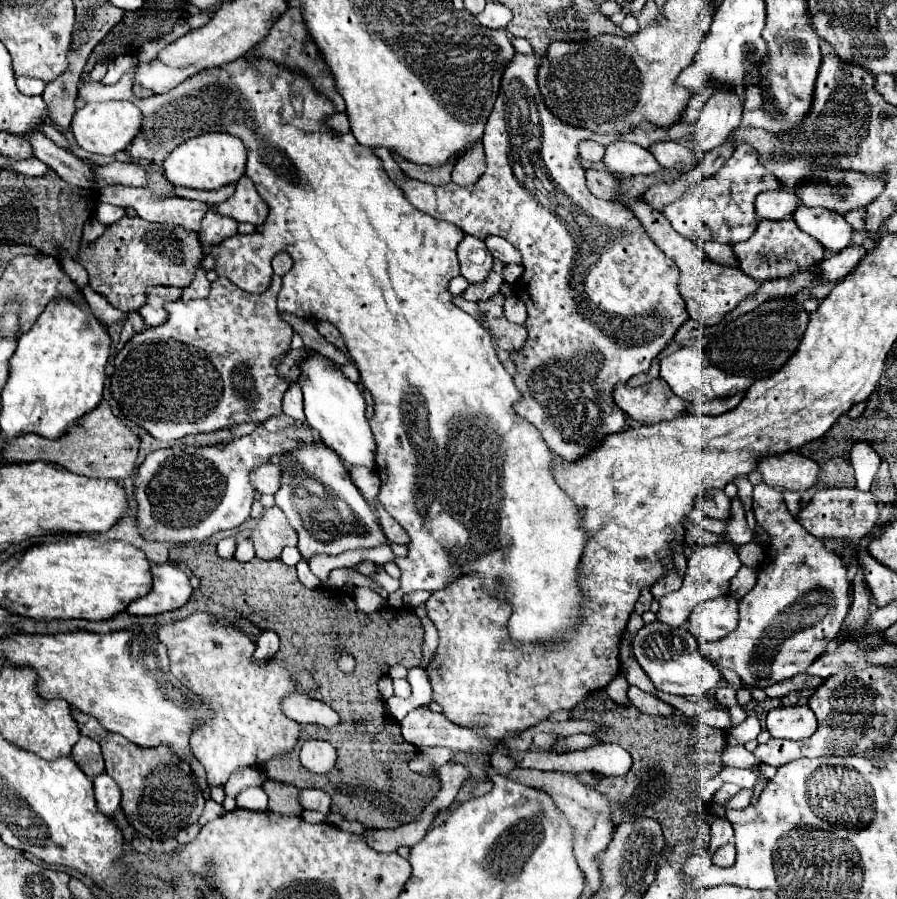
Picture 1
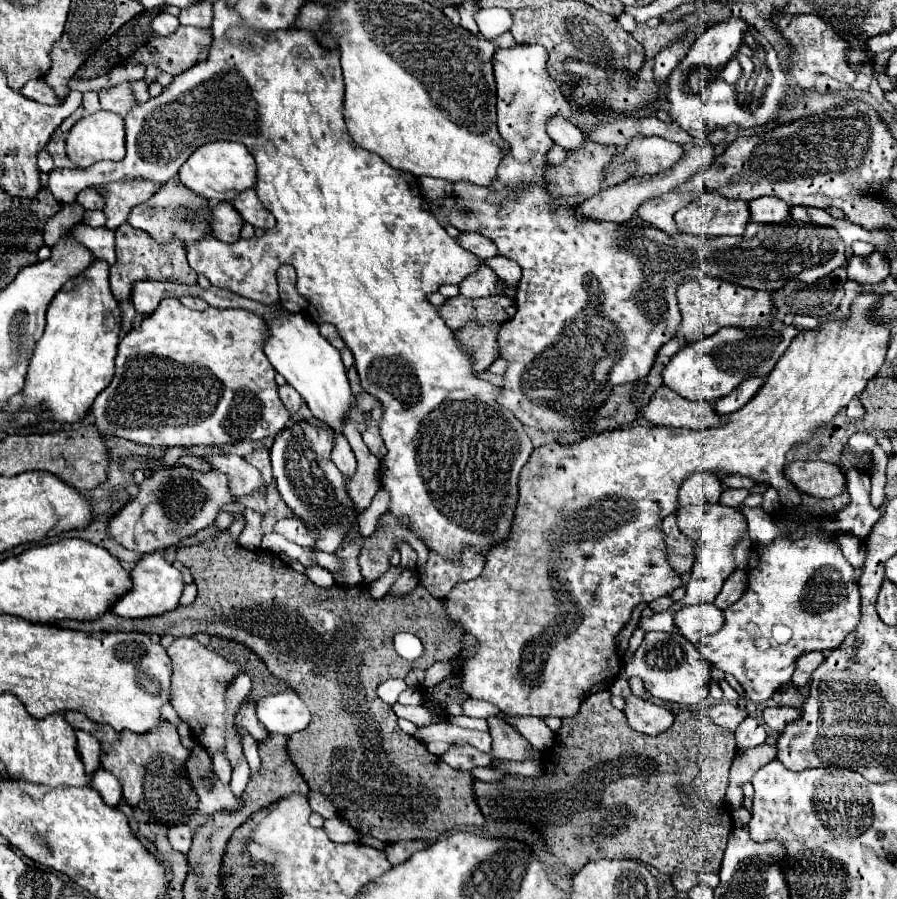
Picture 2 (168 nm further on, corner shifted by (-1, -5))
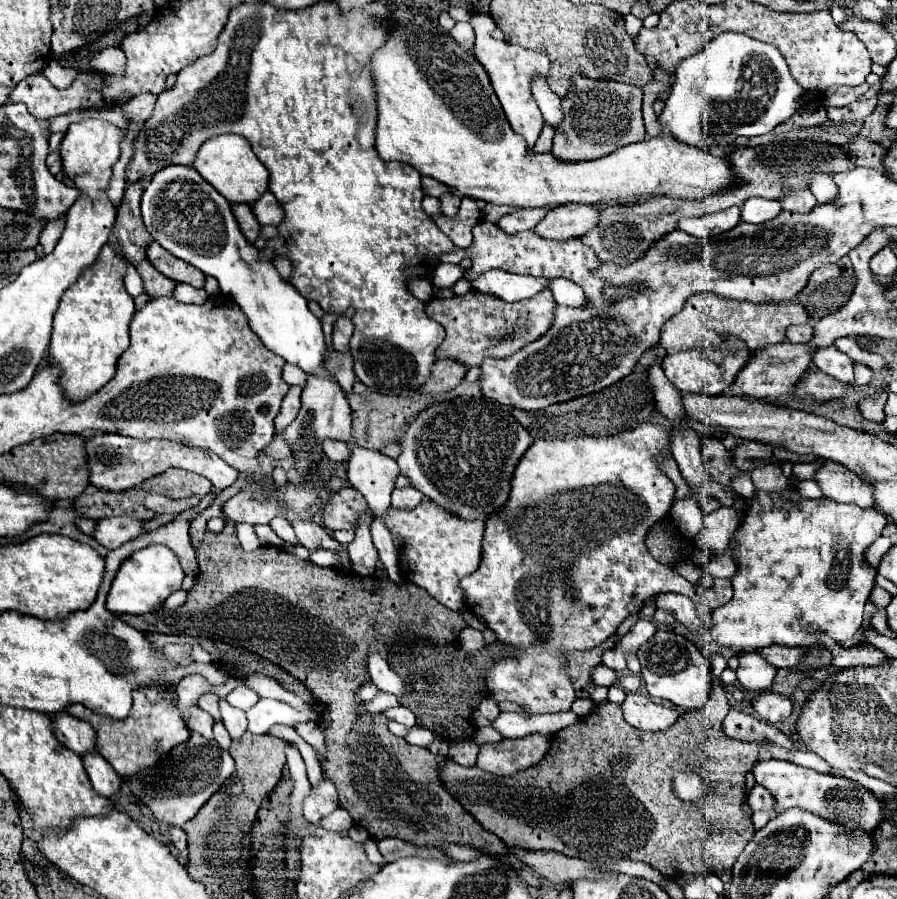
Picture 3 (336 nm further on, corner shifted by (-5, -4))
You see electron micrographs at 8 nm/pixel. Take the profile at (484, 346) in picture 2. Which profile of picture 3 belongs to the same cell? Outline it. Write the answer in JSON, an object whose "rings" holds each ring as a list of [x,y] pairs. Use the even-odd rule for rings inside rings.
{"rings":[[[449,359],[435,361],[431,369],[433,369],[431,377],[425,381],[425,385],[419,387],[421,395],[447,393],[453,387],[457,387],[461,383],[461,379],[465,377],[465,373],[467,373],[465,365],[459,365],[457,361],[449,361]]]}

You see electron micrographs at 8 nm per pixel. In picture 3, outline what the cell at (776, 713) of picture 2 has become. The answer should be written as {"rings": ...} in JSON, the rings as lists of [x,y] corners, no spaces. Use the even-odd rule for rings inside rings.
{"rings":[[[771,691],[755,695],[751,699],[751,705],[757,711],[757,715],[769,723],[785,721],[793,711],[793,701],[789,697],[779,695],[779,693],[771,693]]]}

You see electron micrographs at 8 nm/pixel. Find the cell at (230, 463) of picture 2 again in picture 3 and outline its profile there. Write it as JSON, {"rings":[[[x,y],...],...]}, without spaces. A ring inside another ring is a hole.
{"rings":[[[103,433],[103,435],[93,435],[85,439],[85,453],[87,453],[89,481],[93,483],[93,487],[99,487],[99,489],[111,489],[111,491],[133,489],[135,485],[141,485],[143,481],[147,481],[147,477],[165,473],[169,467],[181,467],[181,469],[199,473],[207,477],[217,491],[223,491],[225,487],[237,481],[237,471],[229,467],[215,453],[201,447],[175,443],[175,441],[161,441],[161,439],[141,441],[141,439],[115,435],[115,433]]]}

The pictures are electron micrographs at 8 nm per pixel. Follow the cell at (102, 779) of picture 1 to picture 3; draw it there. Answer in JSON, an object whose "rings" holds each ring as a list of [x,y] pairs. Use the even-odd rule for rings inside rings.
{"rings":[[[85,753],[81,755],[81,761],[85,765],[85,771],[91,779],[93,789],[103,797],[113,797],[121,787],[121,777],[111,769],[111,765],[97,753]]]}

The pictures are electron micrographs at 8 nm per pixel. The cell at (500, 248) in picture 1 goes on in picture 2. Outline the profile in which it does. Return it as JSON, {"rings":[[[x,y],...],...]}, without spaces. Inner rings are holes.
{"rings":[[[461,234],[457,240],[459,240],[459,244],[461,244],[463,248],[467,248],[469,252],[473,252],[473,254],[475,254],[477,258],[481,258],[481,260],[499,256],[497,246],[495,246],[489,238],[483,238],[483,236],[479,236],[479,234]]]}

